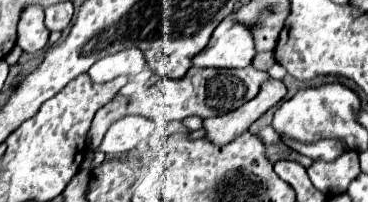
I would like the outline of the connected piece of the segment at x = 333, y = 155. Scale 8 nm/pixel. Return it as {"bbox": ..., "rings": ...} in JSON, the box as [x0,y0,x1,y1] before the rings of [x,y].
{"bbox":[284,139,348,161],"rings":[[[284,139],[284,143],[312,160],[321,158],[324,161],[333,161],[348,149],[334,139],[323,139],[316,143],[290,143],[290,139]]]}

